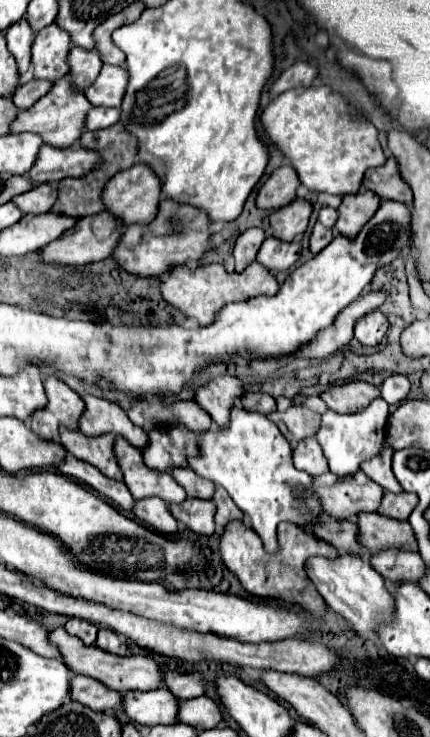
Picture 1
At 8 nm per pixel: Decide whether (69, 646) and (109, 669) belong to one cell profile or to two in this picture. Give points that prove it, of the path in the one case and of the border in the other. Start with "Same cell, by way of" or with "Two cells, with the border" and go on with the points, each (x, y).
Same cell, by way of (84, 666)

